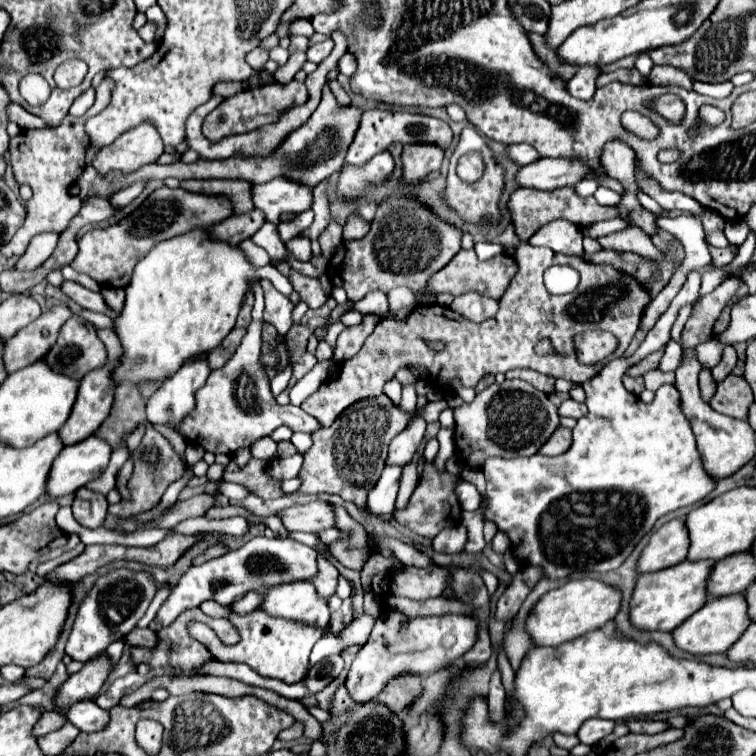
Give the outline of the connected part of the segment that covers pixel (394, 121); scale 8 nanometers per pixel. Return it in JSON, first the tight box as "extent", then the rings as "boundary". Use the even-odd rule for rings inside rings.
{"extent":[346,108,452,166],"boundary":[[[382,108],[366,110],[362,116],[362,122],[360,122],[360,128],[356,132],[356,138],[346,154],[346,162],[356,164],[356,166],[366,164],[378,152],[388,150],[388,146],[394,142],[400,142],[400,144],[432,142],[432,144],[442,144],[446,148],[452,142],[452,130],[444,120],[432,118],[432,116],[410,114],[410,112],[402,112],[402,110],[382,110]]]}

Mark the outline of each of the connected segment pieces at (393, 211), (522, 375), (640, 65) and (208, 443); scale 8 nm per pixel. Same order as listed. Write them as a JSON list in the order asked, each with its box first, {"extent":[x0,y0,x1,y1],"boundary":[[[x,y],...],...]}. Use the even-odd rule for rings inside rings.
[{"extent":[328,186,462,304],"boundary":[[[406,186],[380,204],[370,232],[362,240],[342,242],[332,256],[328,278],[332,284],[340,284],[350,300],[362,300],[372,290],[390,292],[396,286],[406,286],[416,294],[418,304],[436,302],[436,294],[426,292],[426,284],[460,252],[462,234],[458,228],[444,224],[434,212],[408,198],[408,194],[410,188]]]},{"extent":[505,370,554,394],"boundary":[[[510,370],[508,374],[505,374],[506,378],[520,378],[520,380],[526,380],[528,384],[532,384],[536,390],[542,390],[546,394],[550,394],[554,390],[554,378],[552,376],[544,376],[540,372],[534,372],[534,370]]]},{"extent":[635,53,653,78],"boundary":[[[647,53],[639,55],[635,62],[635,68],[646,78],[648,78],[652,68],[653,62]]]},{"extent":[180,282,320,456],"boundary":[[[258,282],[252,286],[254,292],[254,310],[252,310],[252,324],[248,326],[248,334],[244,336],[236,354],[218,370],[212,370],[206,384],[196,392],[196,408],[184,418],[180,426],[180,436],[186,442],[202,446],[206,452],[212,454],[228,454],[232,456],[240,448],[248,448],[258,438],[270,436],[270,432],[282,424],[286,424],[292,432],[314,432],[320,424],[304,414],[298,406],[280,406],[270,392],[270,380],[260,364],[260,344],[262,344],[262,308],[264,296]],[[250,400],[250,406],[248,406]]]}]

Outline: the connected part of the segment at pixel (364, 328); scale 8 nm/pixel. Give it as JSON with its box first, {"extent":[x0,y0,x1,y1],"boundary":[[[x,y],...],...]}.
{"extent":[334,314,378,366],"boundary":[[[366,314],[364,316],[364,322],[360,326],[350,326],[350,328],[344,328],[338,336],[338,344],[334,348],[334,362],[340,366],[342,362],[350,360],[358,350],[360,350],[360,344],[364,344],[364,340],[372,334],[374,326],[378,324],[378,316],[372,316],[372,314]]]}

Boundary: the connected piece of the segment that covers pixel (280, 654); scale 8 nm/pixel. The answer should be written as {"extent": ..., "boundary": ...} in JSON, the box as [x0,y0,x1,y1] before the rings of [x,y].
{"extent":[190,600,324,684],"boundary":[[[208,600],[208,602],[204,602],[200,606],[200,610],[204,614],[212,616],[212,618],[228,618],[238,628],[238,632],[242,636],[238,646],[224,646],[218,640],[218,636],[212,634],[212,630],[208,626],[198,624],[198,622],[190,624],[190,634],[194,638],[198,638],[200,642],[204,642],[208,652],[212,652],[212,656],[216,660],[222,660],[222,662],[244,662],[254,672],[258,672],[260,676],[278,678],[278,680],[282,680],[286,684],[294,684],[294,682],[304,678],[312,646],[324,634],[324,630],[316,628],[316,626],[308,626],[308,624],[300,624],[300,622],[294,622],[294,620],[268,616],[262,608],[256,608],[254,612],[248,612],[248,614],[236,614],[236,612],[232,612],[230,606],[222,606],[222,604],[216,604],[216,602]]]}

